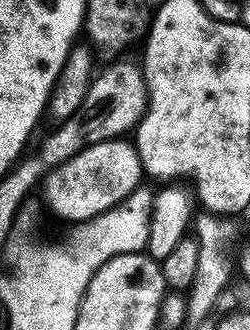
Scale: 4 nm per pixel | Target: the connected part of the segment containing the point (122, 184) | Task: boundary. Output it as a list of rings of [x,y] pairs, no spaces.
[[[119,137],[100,141],[80,153],[76,157],[68,157],[60,166],[53,167],[41,184],[41,198],[45,206],[50,206],[54,215],[67,219],[73,225],[94,218],[113,206],[123,202],[129,194],[140,187],[144,179],[142,162],[138,156],[138,148],[129,138]]]

